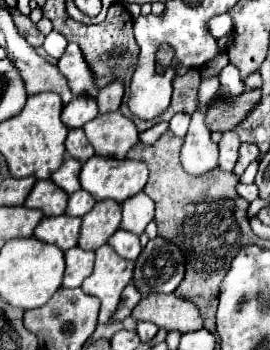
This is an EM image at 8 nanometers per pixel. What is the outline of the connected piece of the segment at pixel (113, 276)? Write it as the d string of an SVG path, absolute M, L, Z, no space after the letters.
M103 244L95 254L95 270L89 278L85 278L81 288L85 294L97 296L101 300L99 322L109 324L117 310L123 288L131 282L135 262L117 256L109 244Z

